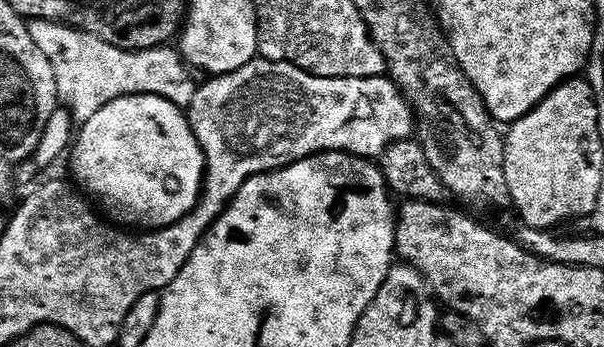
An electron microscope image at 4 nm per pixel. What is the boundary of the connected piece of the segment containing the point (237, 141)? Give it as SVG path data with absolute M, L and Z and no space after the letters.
M257 60L246 64L238 72L233 74L222 74L212 76L207 79L208 83L201 85L194 96L190 109L190 121L192 130L196 133L196 139L200 141L200 146L204 149L206 159L206 177L204 180L204 192L200 195L200 203L192 210L191 214L204 214L208 218L210 225L215 224L225 210L228 209L233 198L239 194L240 189L246 182L259 174L269 174L272 170L285 170L288 166L293 166L296 162L301 162L307 158L313 158L316 154L329 154L332 151L339 151L342 154L353 154L359 158L379 159L385 154L395 142L407 142L413 137L412 129L417 129L418 122L414 117L412 103L404 97L399 86L392 81L391 77L382 78L319 78L313 74L299 70L296 66L291 66L289 62L270 62L267 60Z

